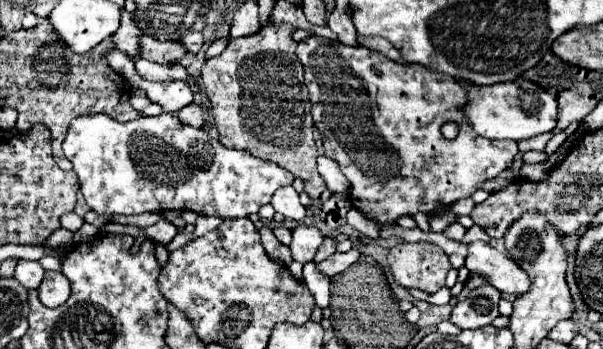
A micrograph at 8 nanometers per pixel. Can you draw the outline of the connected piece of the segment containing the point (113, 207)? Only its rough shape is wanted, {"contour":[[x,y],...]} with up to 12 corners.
{"contour":[[173,113],[77,117],[101,215],[237,219],[295,179]]}

